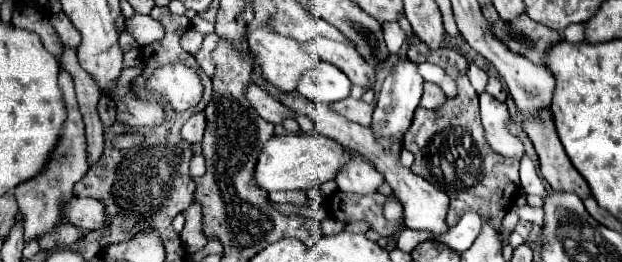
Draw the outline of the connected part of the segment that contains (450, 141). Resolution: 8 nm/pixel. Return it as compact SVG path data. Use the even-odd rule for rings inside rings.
M405 16L400 17L398 23L407 32L410 40L407 49L409 59L416 63L428 62L439 65L443 69L457 65L461 73L461 77L457 79L457 91L459 91L457 99L445 103L438 110L428 110L421 106L416 109L411 127L403 139L403 145L415 155L415 163L411 171L425 177L429 183L433 183L435 187L439 187L449 195L451 199L449 213L447 213L449 227L455 227L457 221L463 217L463 213L477 211L485 219L491 219L493 227L501 231L501 221L511 209L515 197L519 195L519 187L521 187L519 159L501 157L487 143L481 117L479 117L477 93L465 75L467 59L449 47L443 47L439 51L425 49L425 43L417 39ZM411 50L413 53L410 53Z

